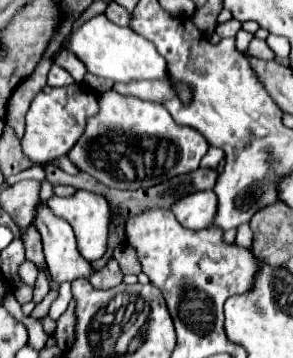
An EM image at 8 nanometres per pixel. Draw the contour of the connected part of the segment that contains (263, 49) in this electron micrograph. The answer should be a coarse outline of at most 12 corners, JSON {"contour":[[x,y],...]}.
{"contour":[[252,38],[248,54],[272,60],[274,52],[260,38]]}

